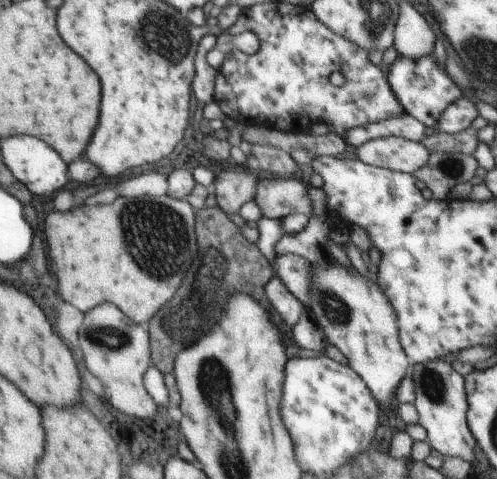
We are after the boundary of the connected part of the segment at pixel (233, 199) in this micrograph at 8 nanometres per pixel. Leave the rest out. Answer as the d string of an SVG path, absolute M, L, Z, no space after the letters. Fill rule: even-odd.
M223 169L213 182L217 206L228 214L236 214L245 202L255 197L258 181L257 171Z

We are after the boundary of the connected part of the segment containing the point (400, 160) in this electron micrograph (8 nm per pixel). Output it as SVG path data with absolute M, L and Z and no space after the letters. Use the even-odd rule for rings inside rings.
M388 136L357 146L357 156L366 164L412 175L428 164L430 153L422 142Z

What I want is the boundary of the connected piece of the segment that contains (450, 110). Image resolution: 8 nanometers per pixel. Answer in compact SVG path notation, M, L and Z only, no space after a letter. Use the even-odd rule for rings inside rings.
M462 96L442 113L436 127L442 132L458 133L470 127L478 116L480 113L476 104Z

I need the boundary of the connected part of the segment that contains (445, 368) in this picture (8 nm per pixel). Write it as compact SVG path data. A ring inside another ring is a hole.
M445 358L430 360L424 364L414 364L410 373L414 384L415 402L419 419L418 424L426 429L428 440L434 453L444 459L447 456L460 457L466 462L476 460L478 442L470 432L467 423L468 401L466 398L465 376L462 376Z

